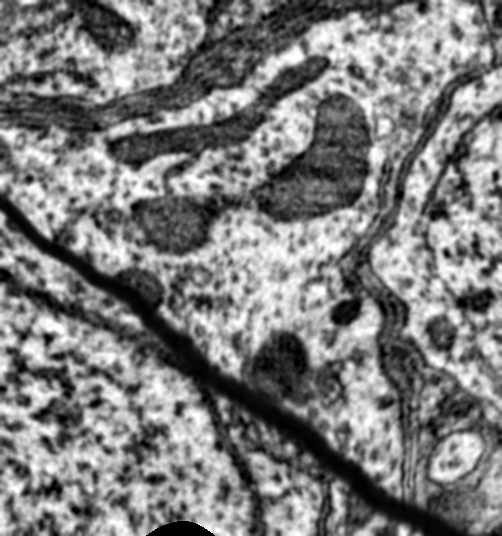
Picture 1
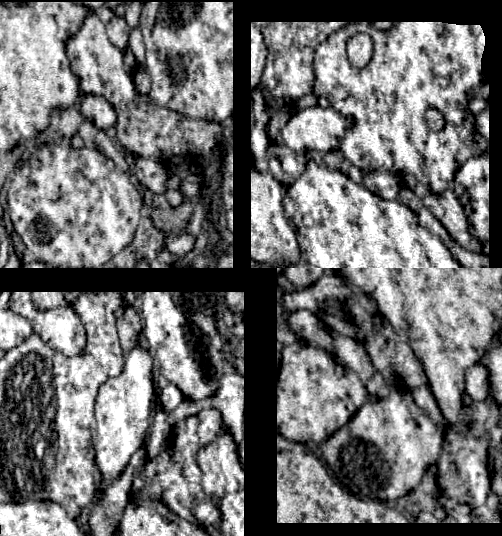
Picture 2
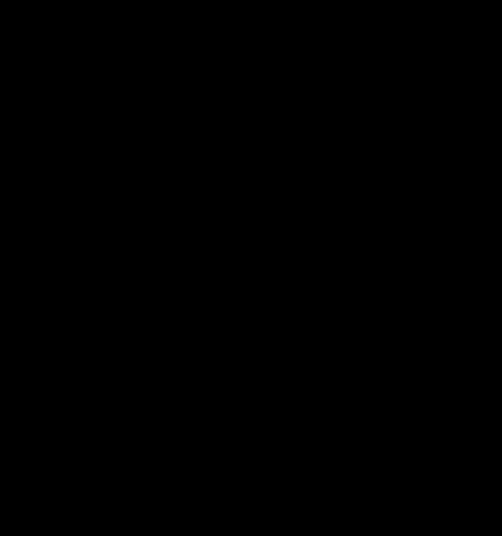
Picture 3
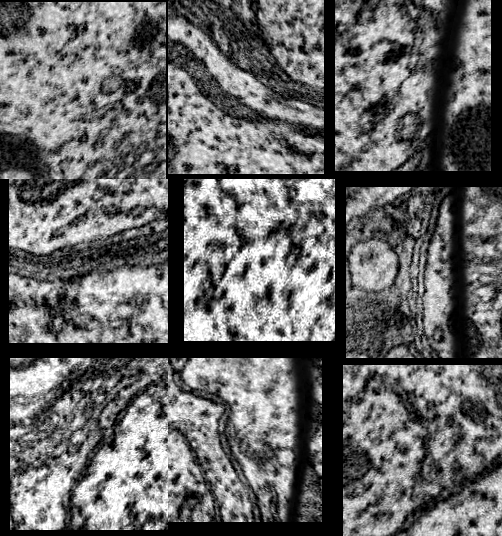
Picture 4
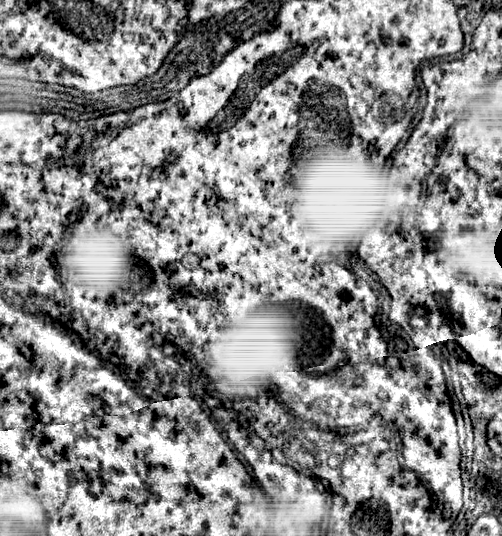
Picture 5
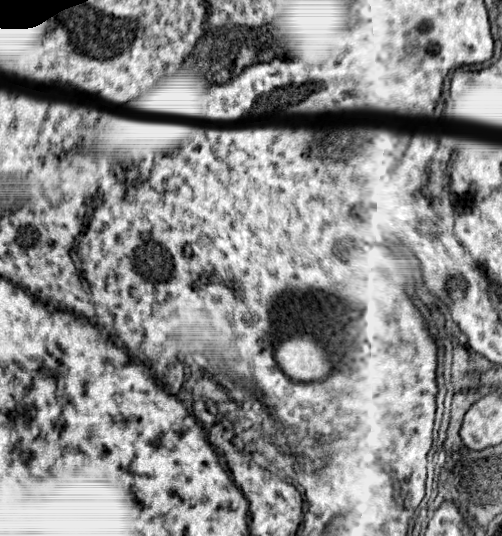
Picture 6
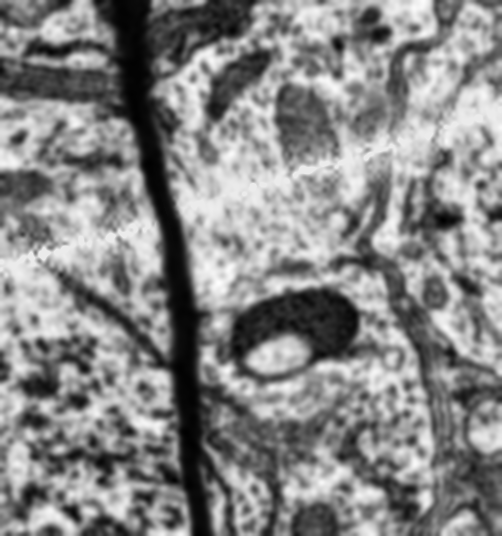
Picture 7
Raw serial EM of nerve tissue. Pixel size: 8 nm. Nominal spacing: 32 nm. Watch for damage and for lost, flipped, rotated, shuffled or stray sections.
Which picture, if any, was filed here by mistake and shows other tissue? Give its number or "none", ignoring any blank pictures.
2

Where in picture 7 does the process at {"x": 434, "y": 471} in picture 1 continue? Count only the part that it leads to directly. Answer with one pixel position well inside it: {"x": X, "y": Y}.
{"x": 493, "y": 426}

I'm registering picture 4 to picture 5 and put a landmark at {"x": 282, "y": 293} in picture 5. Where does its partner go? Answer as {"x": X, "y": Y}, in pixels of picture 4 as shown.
{"x": 11, "y": 122}

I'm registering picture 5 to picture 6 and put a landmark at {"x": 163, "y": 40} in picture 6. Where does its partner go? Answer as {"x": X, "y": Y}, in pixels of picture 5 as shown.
{"x": 142, "y": 36}

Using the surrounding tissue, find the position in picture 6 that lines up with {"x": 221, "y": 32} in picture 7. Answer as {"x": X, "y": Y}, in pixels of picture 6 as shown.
{"x": 274, "y": 55}

